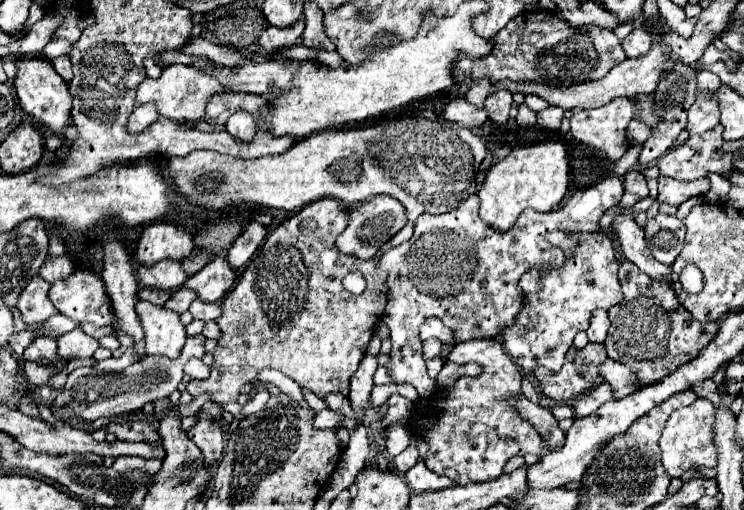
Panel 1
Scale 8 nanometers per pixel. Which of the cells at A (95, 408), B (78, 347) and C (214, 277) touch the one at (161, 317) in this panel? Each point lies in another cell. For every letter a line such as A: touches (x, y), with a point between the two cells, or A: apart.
A: touches (171, 358)
B: apart
C: apart

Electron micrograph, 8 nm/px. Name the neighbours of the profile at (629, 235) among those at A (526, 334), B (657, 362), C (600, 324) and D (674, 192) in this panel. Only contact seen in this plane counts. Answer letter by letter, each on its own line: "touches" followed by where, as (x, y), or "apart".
A: touches (615, 240)
B: touches (647, 274)
C: apart
D: apart

